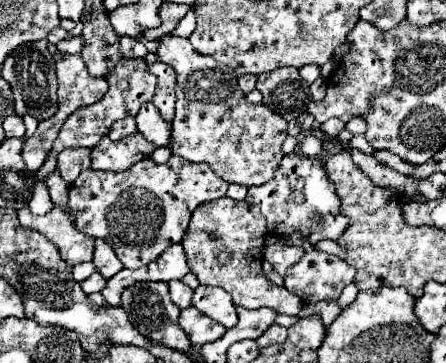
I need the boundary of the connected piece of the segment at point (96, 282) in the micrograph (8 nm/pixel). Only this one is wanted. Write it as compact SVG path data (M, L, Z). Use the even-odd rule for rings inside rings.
M97 271L81 283L81 287L83 287L83 291L85 291L87 295L89 295L89 293L95 293L95 291L101 291L103 285L105 285L105 279L103 279L101 273L97 273Z

